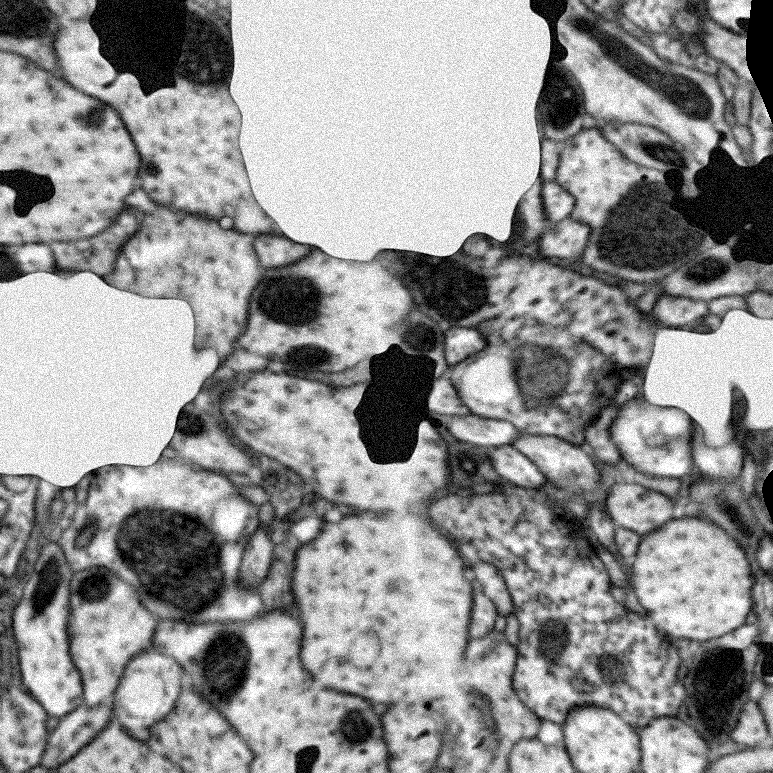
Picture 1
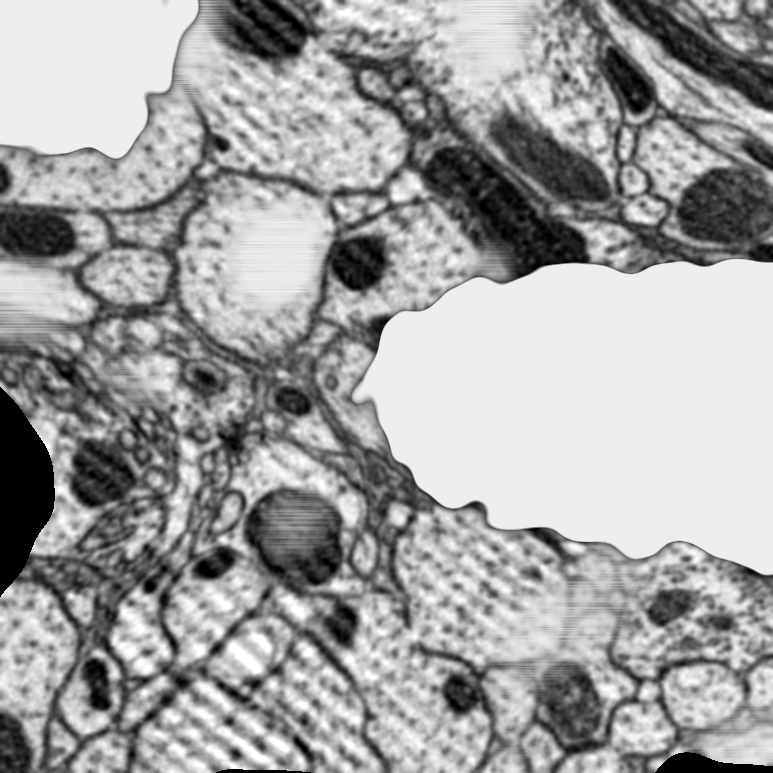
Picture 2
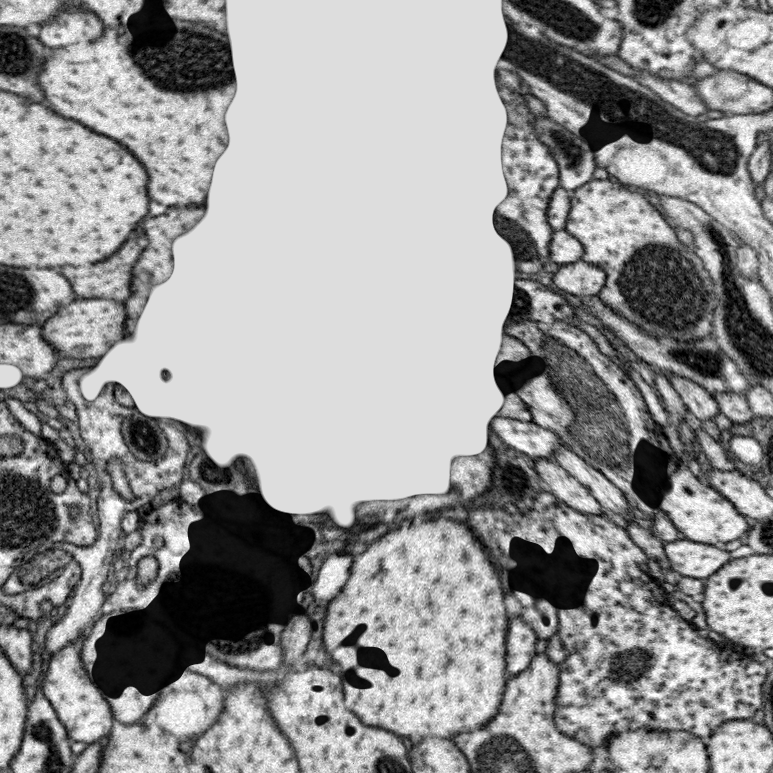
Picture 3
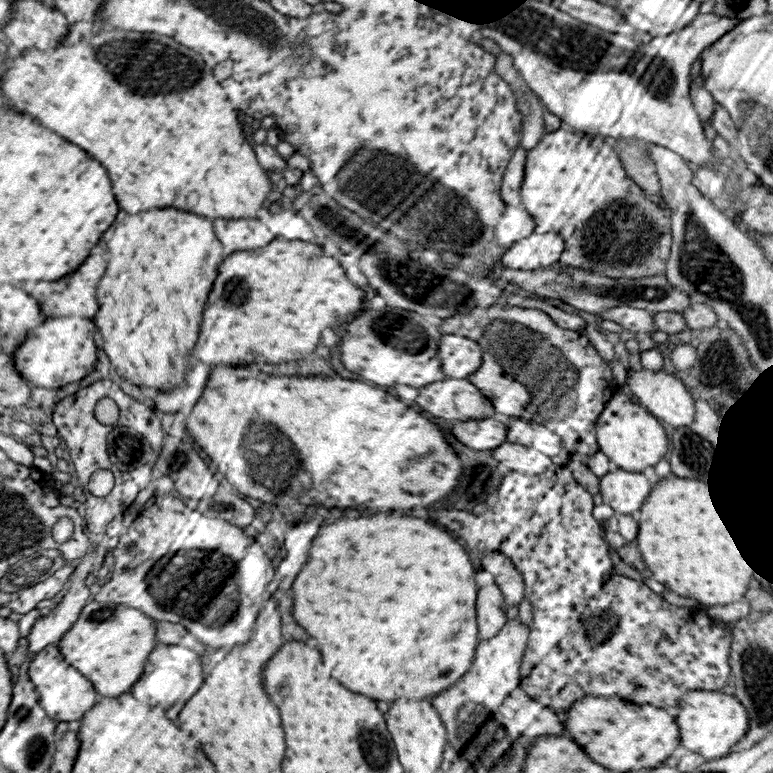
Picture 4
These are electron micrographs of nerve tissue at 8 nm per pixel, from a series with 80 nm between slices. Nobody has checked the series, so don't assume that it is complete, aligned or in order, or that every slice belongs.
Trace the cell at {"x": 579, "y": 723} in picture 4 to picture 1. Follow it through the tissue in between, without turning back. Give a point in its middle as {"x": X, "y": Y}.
{"x": 596, "y": 742}

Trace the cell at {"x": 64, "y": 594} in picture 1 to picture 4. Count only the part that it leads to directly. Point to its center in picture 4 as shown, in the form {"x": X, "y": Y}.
{"x": 67, "y": 696}

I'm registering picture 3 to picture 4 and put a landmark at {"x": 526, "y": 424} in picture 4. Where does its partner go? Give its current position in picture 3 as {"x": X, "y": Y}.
{"x": 563, "y": 444}

